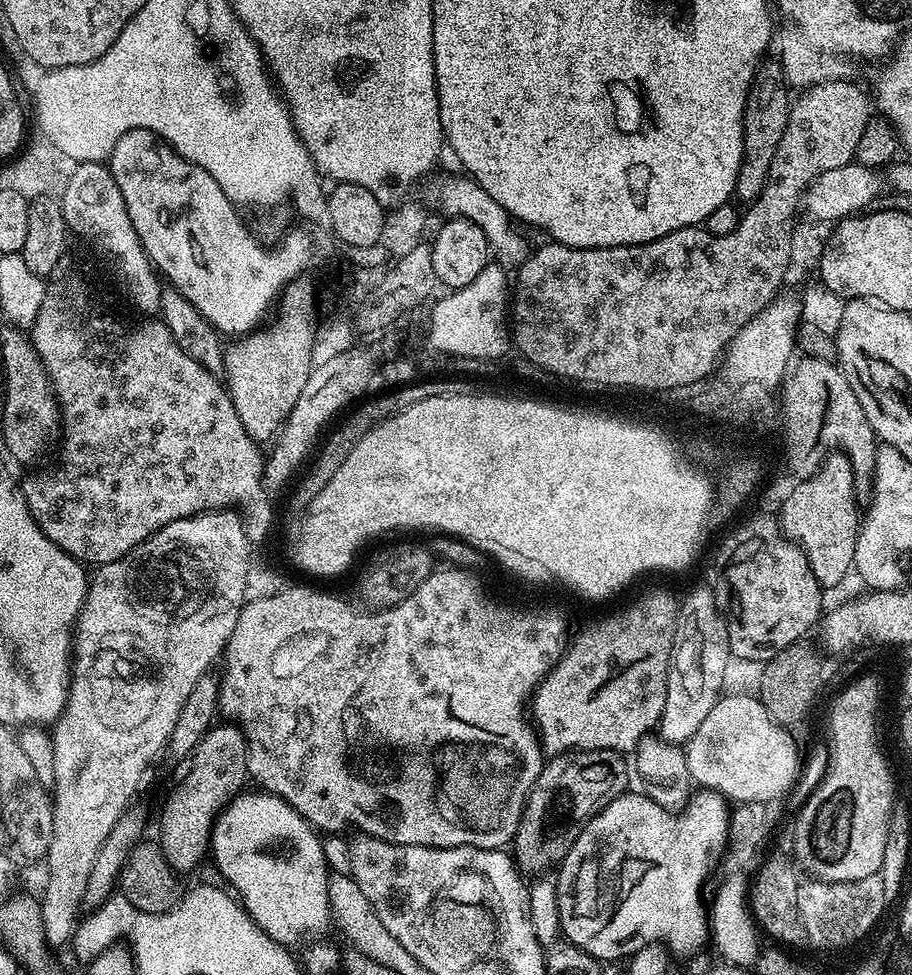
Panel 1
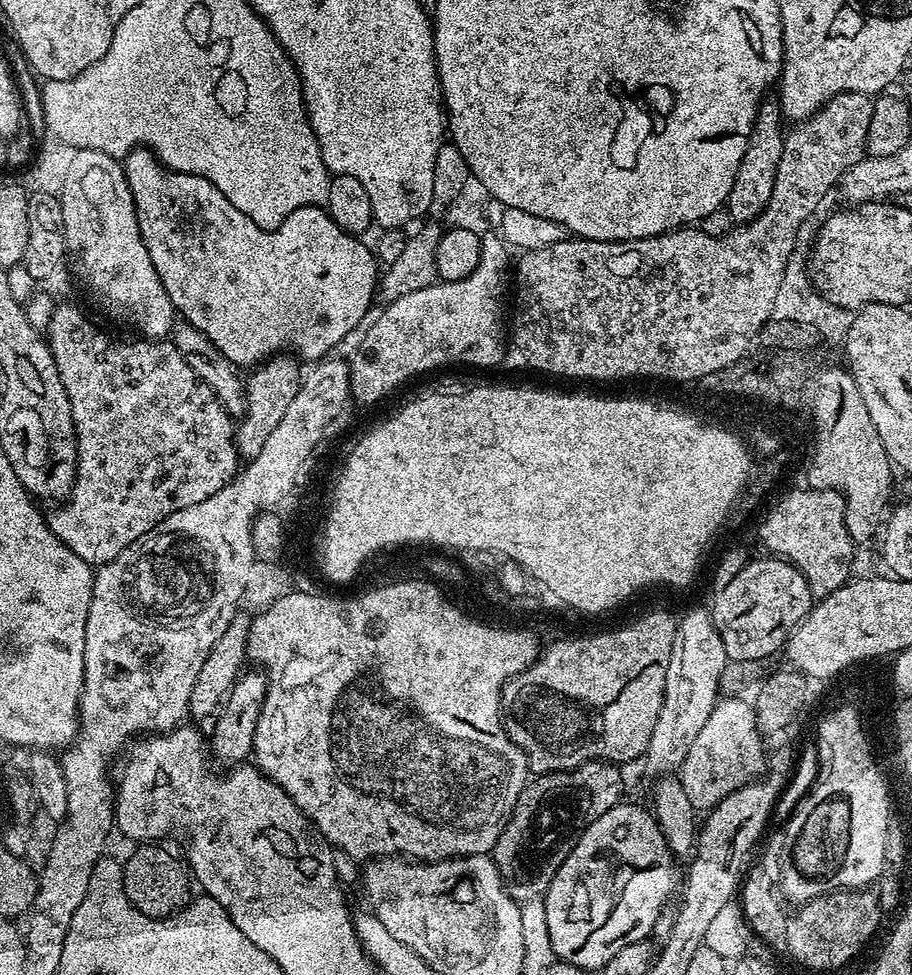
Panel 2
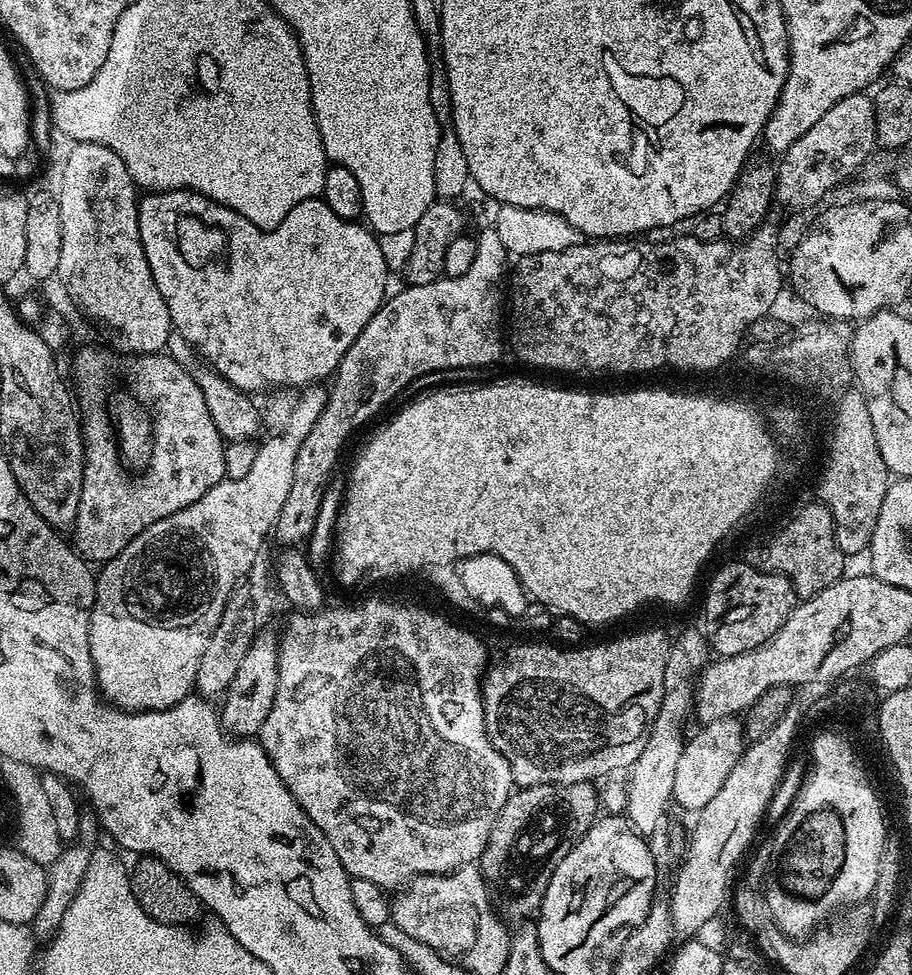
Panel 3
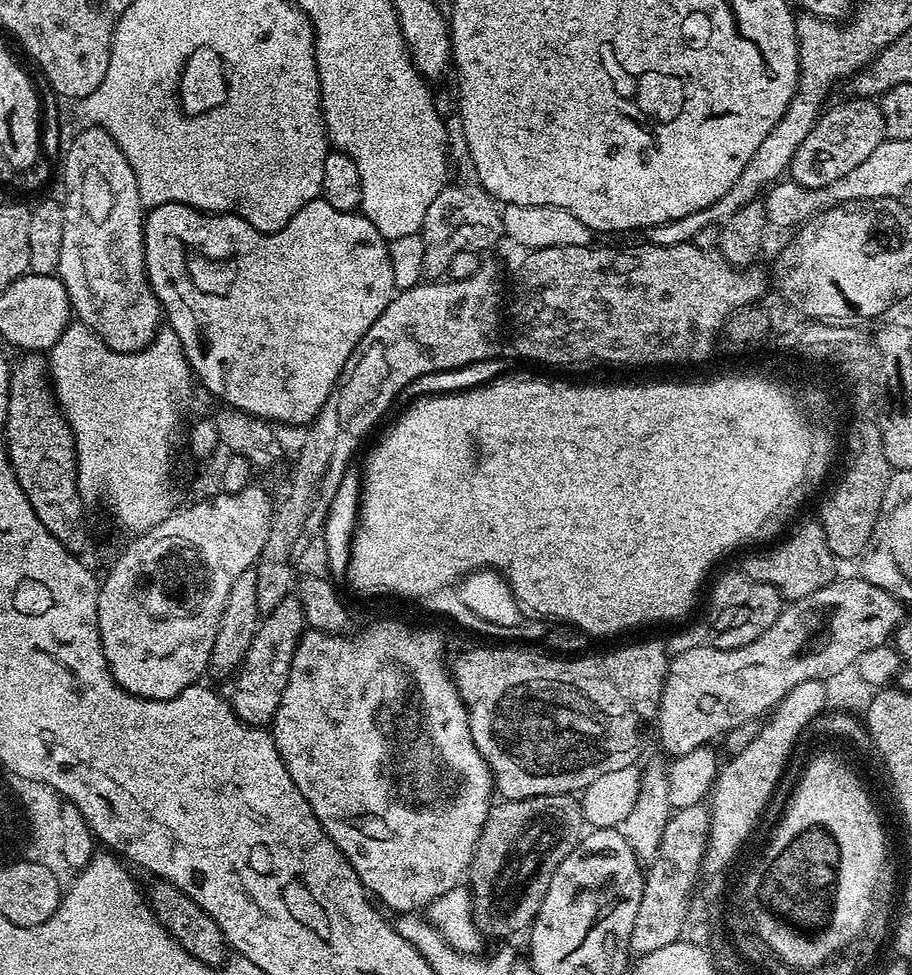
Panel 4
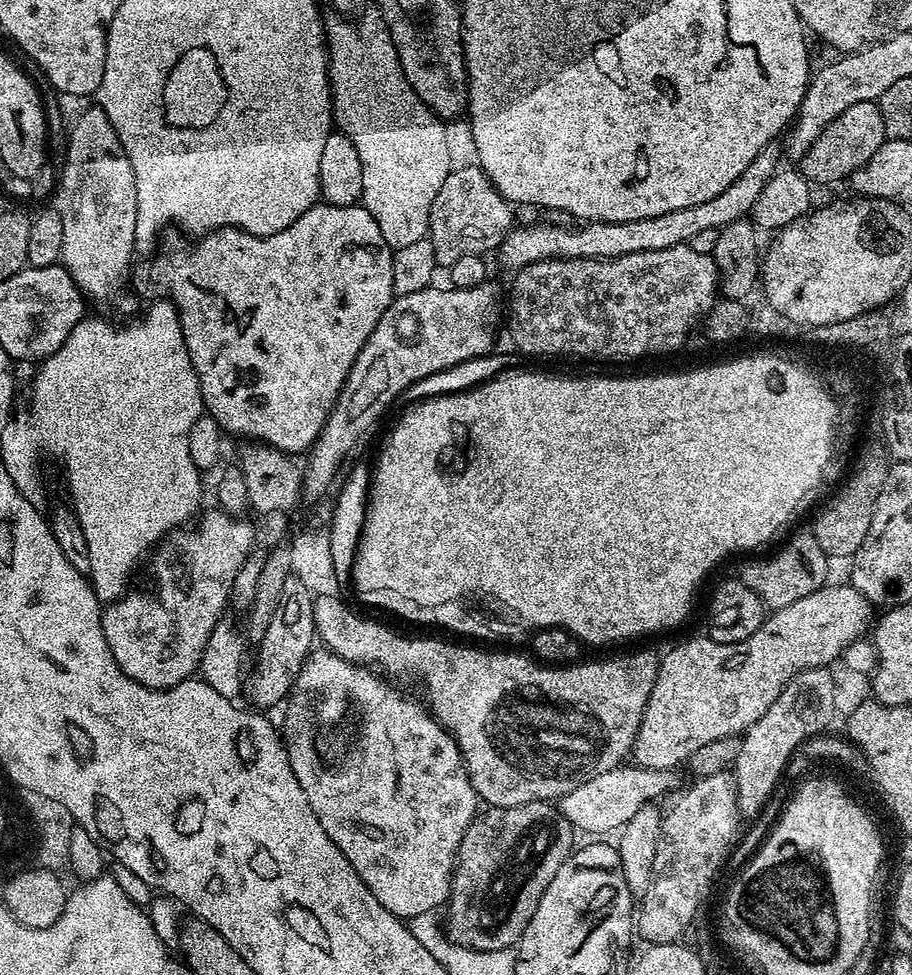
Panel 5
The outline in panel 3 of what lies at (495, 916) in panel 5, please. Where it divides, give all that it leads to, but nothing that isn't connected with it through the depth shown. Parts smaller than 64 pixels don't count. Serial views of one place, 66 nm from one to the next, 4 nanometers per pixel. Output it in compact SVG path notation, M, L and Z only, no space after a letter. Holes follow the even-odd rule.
M592 782L539 784L513 791L498 814L486 850L478 861L485 880L501 888L498 904L505 913L508 911L517 918L528 918L539 909L546 886L554 870L558 870L558 862L570 854L570 850L596 823L596 808L600 807L601 797L597 785Z

